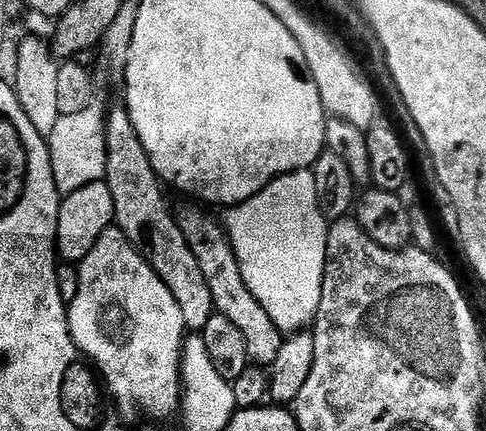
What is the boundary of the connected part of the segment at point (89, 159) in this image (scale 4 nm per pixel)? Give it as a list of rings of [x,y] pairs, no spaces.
[[[99,104],[82,108],[74,116],[61,114],[54,132],[46,135],[50,164],[54,172],[56,191],[61,196],[78,192],[86,184],[105,181],[108,172],[108,152],[106,150],[106,110]]]

